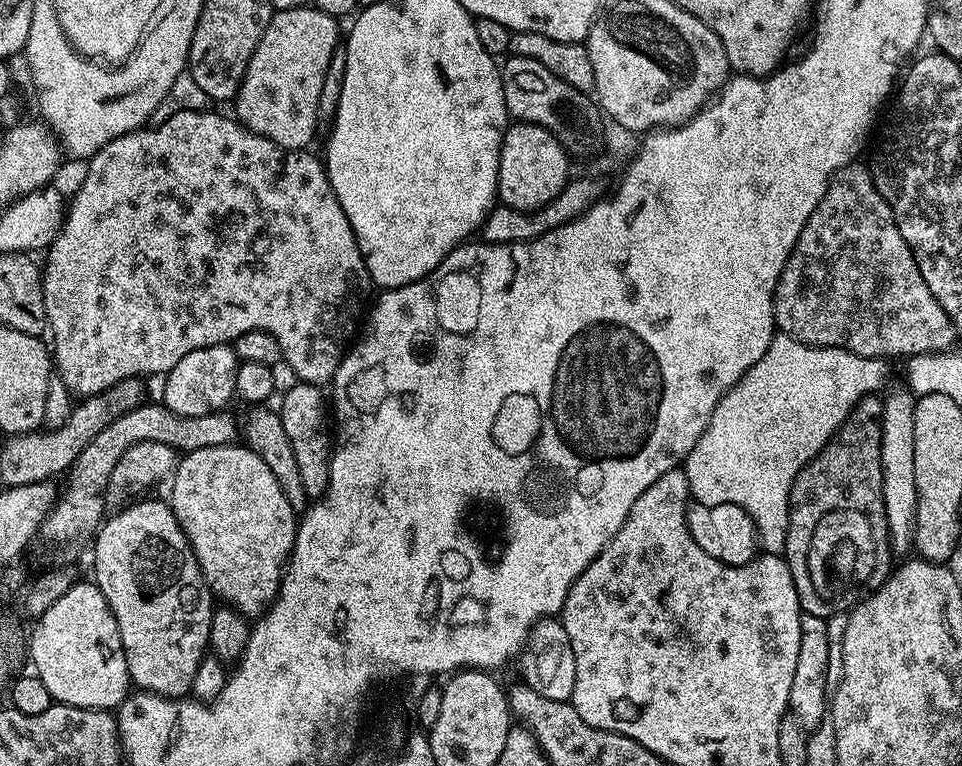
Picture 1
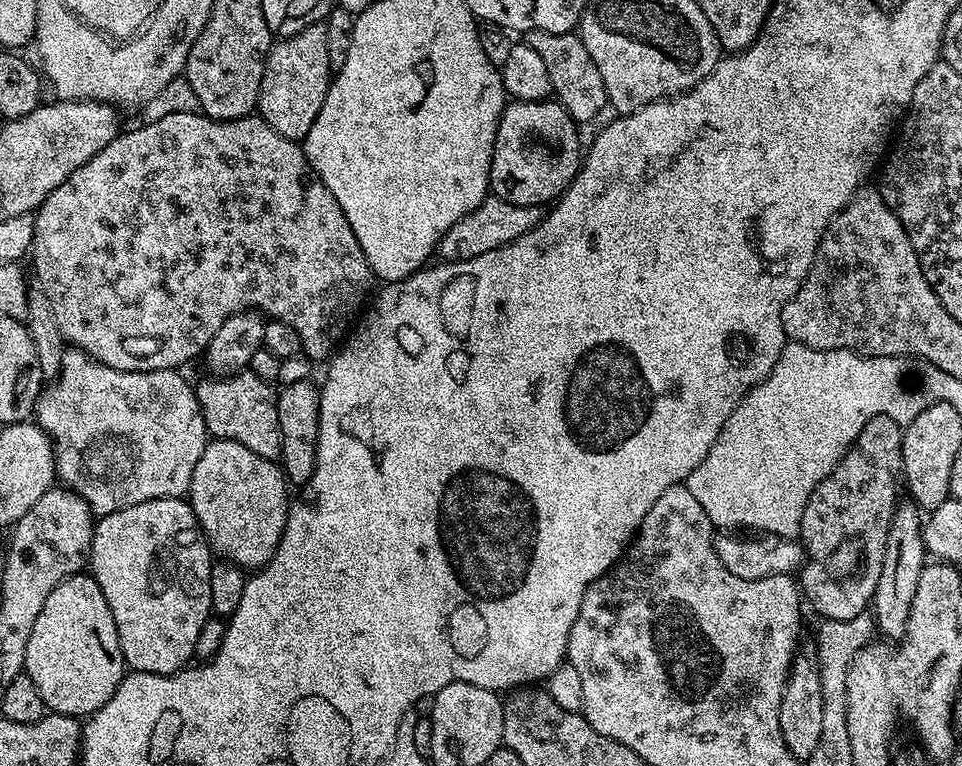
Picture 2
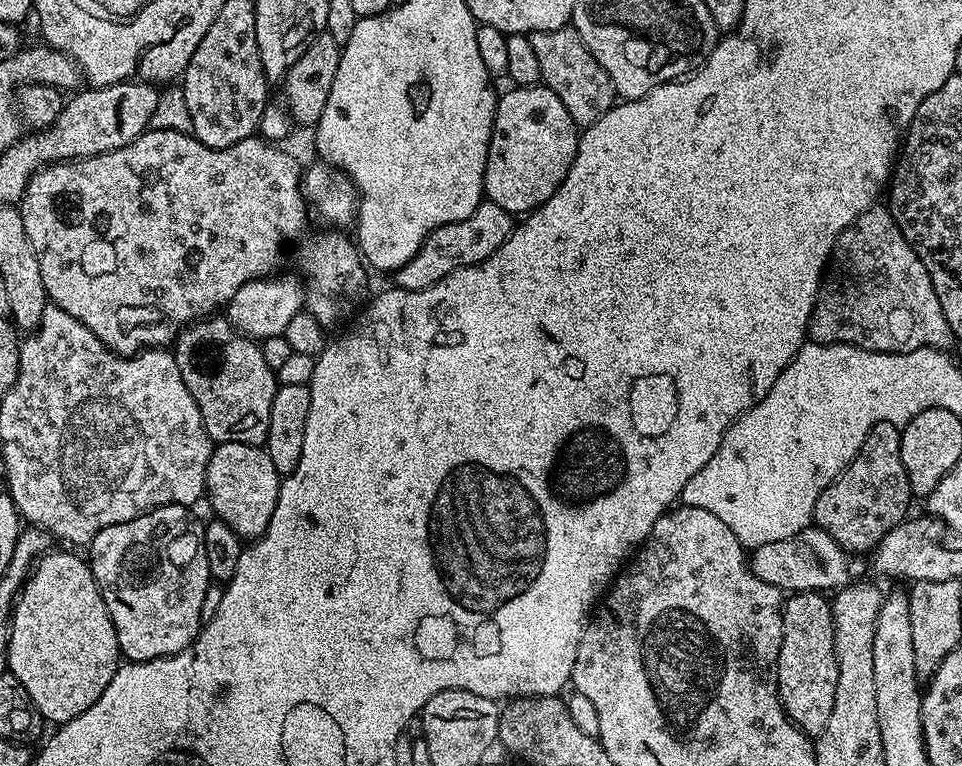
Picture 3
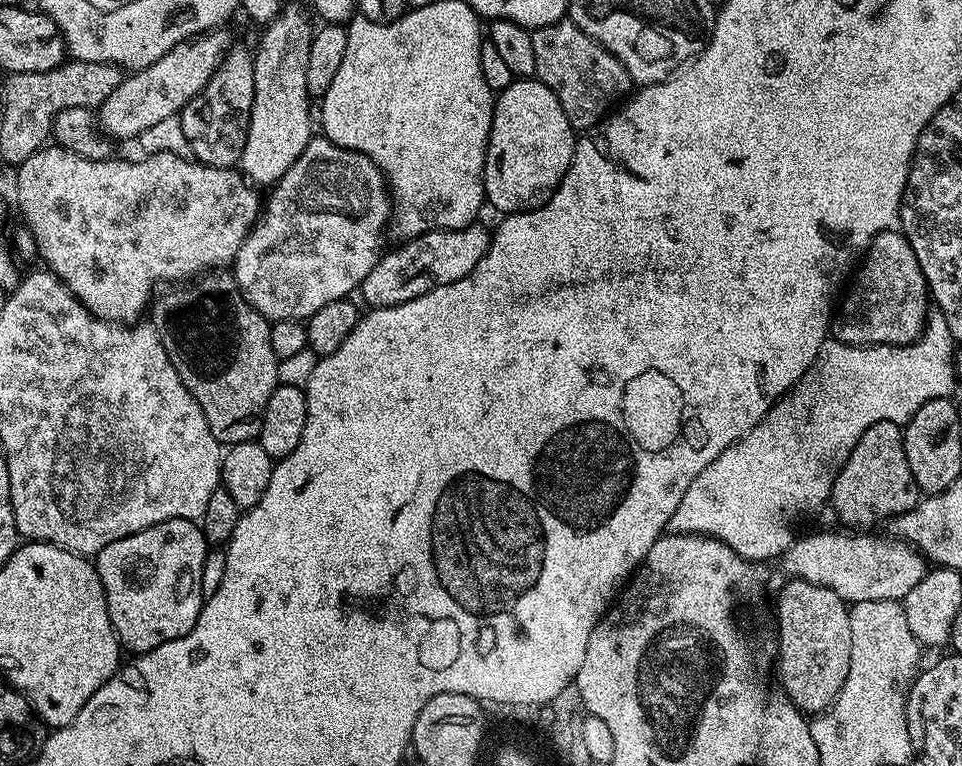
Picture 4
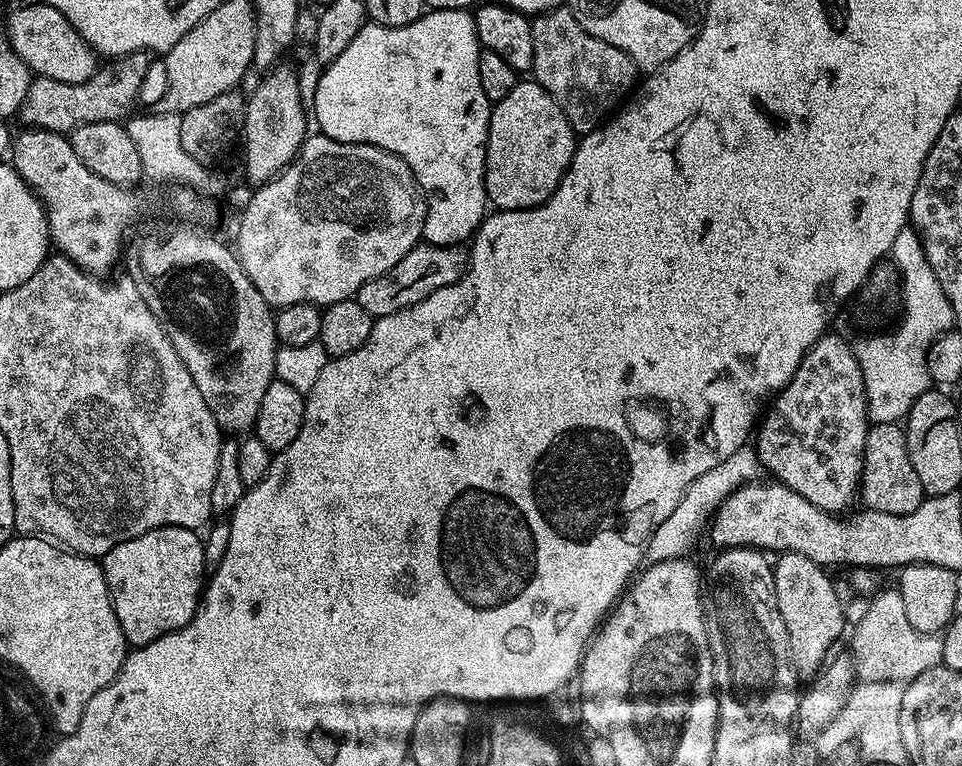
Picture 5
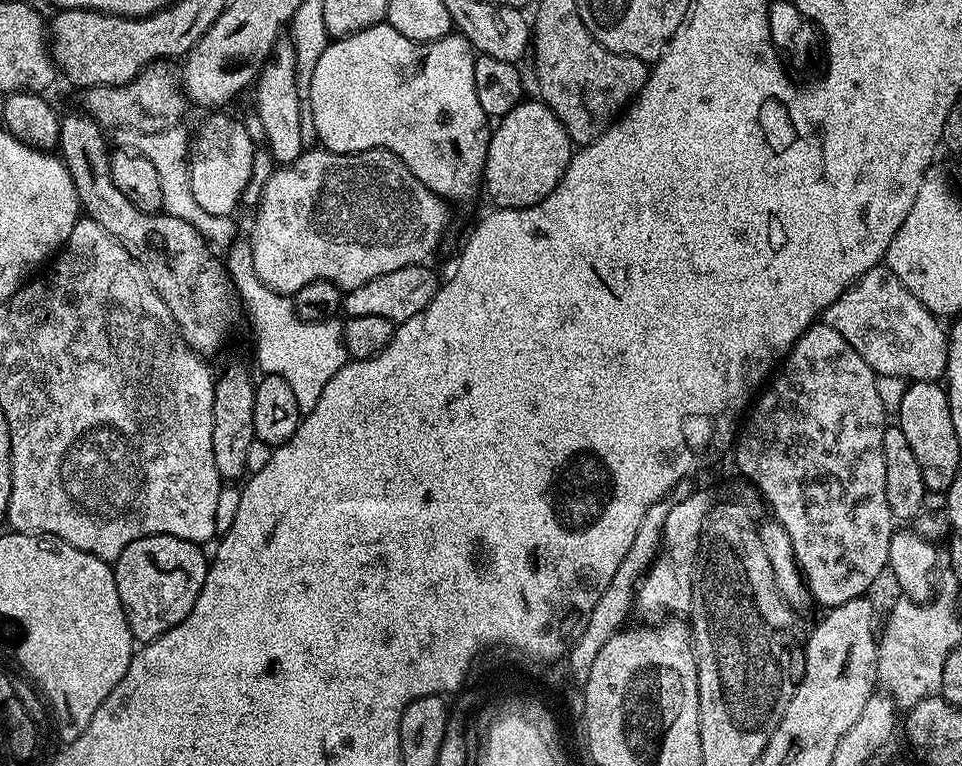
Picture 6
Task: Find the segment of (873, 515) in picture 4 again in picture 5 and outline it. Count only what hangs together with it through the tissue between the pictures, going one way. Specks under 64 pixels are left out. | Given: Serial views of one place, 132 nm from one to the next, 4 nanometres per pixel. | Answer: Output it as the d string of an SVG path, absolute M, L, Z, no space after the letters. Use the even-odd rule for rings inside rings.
M899 423L872 424L869 427L858 496L862 504L864 500L865 509L882 514L910 514L910 510L918 510L925 500L922 482L918 482L918 473L910 463L908 437Z

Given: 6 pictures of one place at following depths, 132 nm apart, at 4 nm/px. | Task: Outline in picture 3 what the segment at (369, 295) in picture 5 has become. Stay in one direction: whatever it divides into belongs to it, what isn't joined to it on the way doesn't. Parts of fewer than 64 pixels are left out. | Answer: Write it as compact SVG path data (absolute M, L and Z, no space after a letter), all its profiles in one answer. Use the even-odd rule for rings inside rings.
M481 202L474 210L474 214L470 214L470 218L435 228L422 242L418 254L414 254L414 258L410 258L410 262L406 262L406 266L396 269L395 287L428 288L454 270L482 262L487 256L494 254L494 250L498 250L498 246L502 246L502 242L508 240L508 235L512 232L513 227L513 213L502 210L502 206L497 204Z

